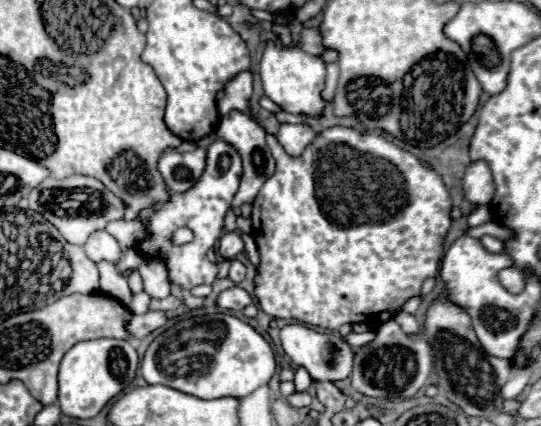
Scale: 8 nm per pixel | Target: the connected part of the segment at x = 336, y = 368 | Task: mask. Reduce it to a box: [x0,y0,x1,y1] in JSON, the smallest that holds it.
[280,324,352,382]

